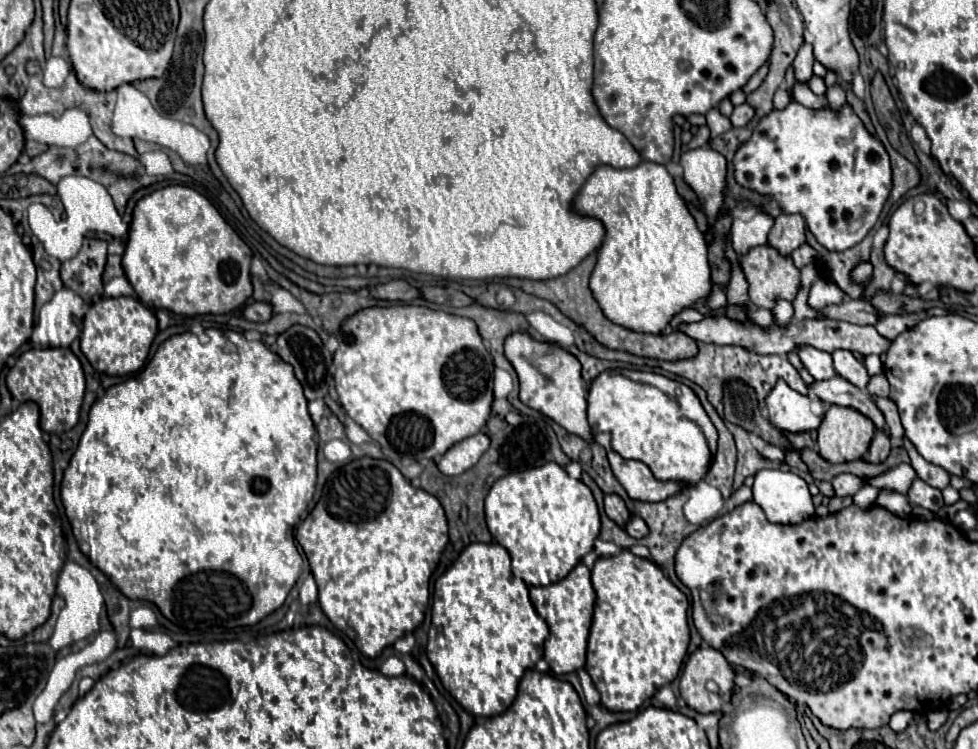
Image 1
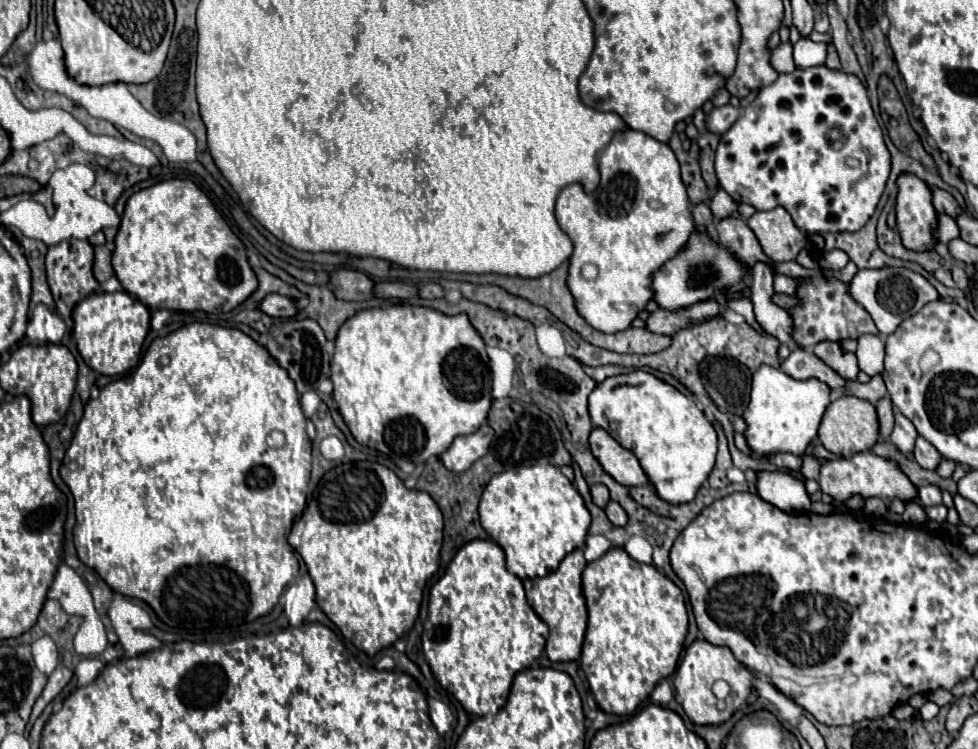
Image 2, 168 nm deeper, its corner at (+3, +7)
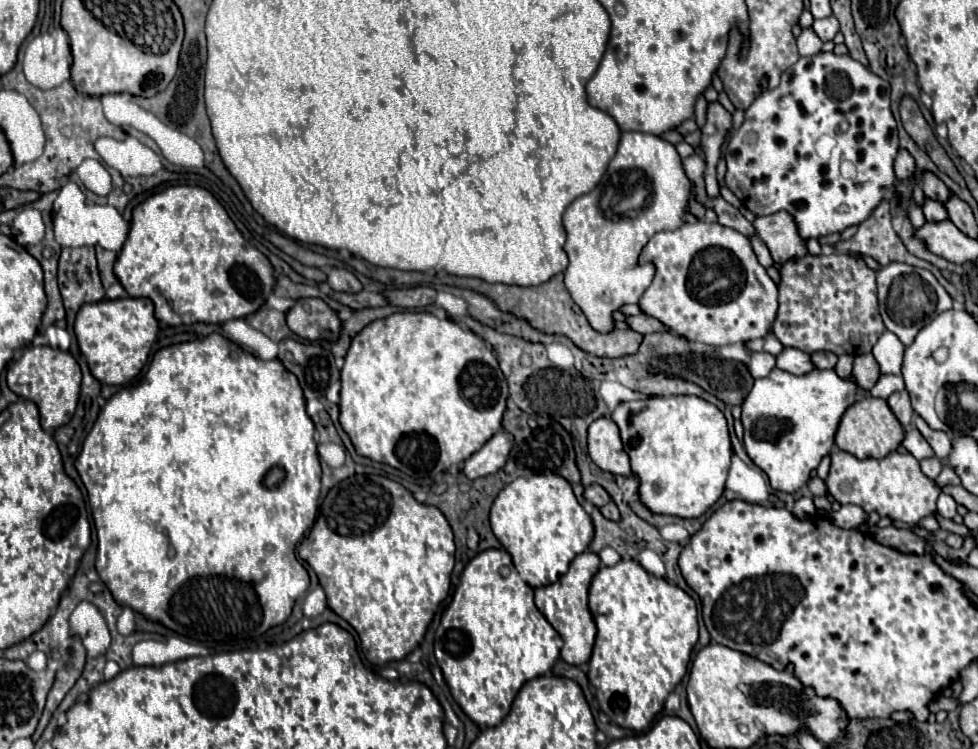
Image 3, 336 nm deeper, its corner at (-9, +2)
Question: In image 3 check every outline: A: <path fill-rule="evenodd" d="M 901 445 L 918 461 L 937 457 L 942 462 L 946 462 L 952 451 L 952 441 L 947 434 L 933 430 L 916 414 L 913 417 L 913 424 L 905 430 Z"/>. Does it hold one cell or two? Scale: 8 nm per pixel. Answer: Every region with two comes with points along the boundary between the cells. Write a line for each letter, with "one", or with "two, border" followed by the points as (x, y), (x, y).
A: two, border (913, 423), (931, 448), (934, 456)

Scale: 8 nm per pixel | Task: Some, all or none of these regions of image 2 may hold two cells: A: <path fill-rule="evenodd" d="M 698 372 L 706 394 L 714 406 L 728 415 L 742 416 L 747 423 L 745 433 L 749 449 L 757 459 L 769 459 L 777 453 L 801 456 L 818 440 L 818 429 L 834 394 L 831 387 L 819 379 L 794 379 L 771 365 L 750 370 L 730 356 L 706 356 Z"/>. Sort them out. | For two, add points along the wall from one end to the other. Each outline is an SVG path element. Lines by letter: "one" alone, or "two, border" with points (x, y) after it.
A: two, border (753, 371), (750, 379), (748, 402), (742, 415)

